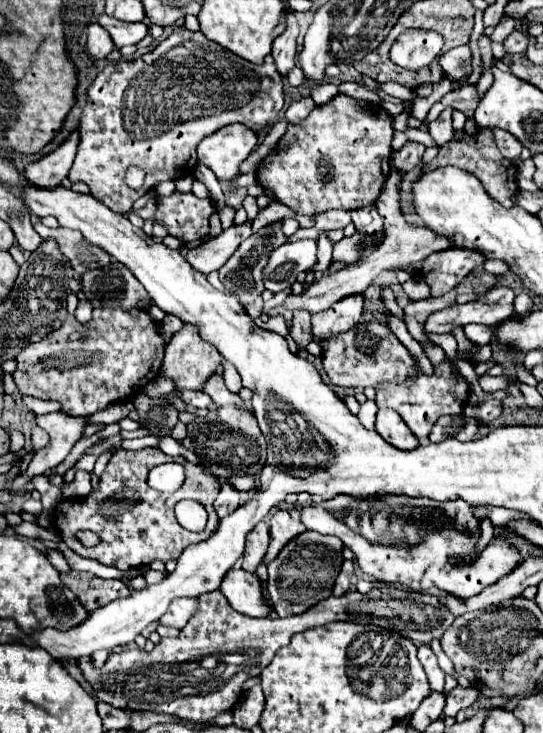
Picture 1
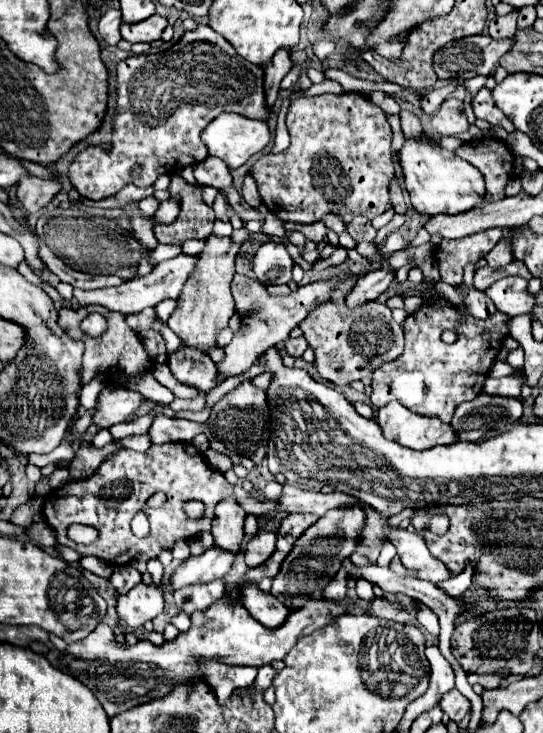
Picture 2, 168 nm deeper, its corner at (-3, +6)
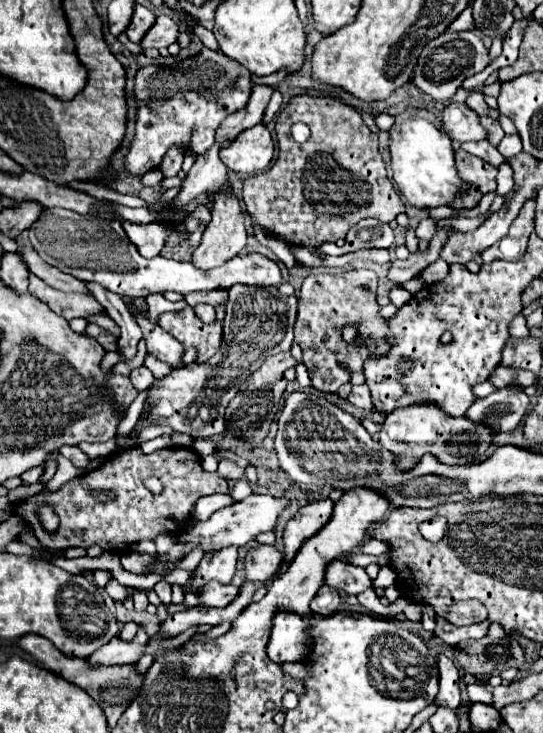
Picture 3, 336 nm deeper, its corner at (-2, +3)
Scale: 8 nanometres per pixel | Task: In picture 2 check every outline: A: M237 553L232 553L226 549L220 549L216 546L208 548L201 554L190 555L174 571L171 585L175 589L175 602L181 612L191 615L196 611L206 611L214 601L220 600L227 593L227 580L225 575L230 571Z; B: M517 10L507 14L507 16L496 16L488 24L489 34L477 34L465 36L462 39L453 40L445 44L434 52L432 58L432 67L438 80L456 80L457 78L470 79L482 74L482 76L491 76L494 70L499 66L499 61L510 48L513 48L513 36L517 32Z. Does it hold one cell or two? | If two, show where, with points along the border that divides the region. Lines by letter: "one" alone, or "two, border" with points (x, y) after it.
A: two, border (224, 577), (214, 578), (208, 582), (188, 583), (175, 591)
B: two, border (488, 35), (495, 39), (512, 39)

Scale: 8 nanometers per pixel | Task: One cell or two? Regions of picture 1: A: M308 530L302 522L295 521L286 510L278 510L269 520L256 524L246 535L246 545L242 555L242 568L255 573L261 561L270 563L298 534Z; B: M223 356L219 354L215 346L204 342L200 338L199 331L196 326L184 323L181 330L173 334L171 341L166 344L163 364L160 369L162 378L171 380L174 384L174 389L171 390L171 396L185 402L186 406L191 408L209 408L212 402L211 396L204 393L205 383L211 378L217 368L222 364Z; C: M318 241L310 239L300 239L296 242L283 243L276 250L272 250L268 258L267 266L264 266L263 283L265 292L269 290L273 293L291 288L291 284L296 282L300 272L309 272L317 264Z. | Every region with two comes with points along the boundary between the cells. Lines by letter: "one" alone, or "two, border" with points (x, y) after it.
A: two, border (267, 521), (269, 540), (263, 556), (264, 560)
B: two, border (203, 391), (185, 390), (180, 395), (180, 399)
C: one

